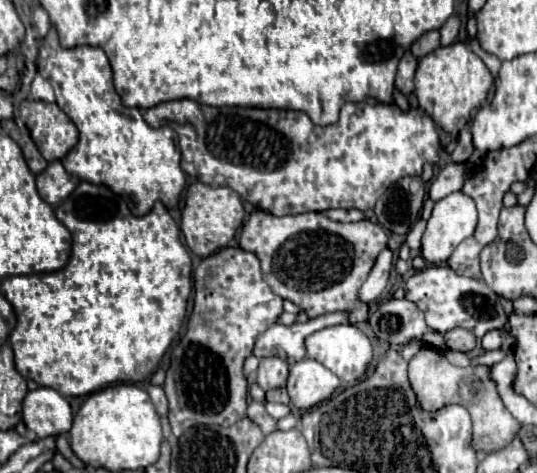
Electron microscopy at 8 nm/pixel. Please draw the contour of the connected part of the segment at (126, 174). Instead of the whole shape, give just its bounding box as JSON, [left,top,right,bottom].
[37,27,187,217]

